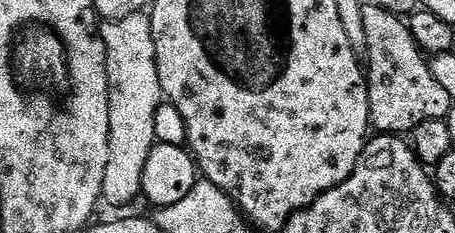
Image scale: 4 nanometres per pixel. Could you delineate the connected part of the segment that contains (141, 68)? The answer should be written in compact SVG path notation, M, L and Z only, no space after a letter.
M145 17L132 21L105 21L98 30L105 44L109 84L109 164L102 200L112 208L124 208L141 195L144 163L157 143L156 110L164 102L151 24Z

